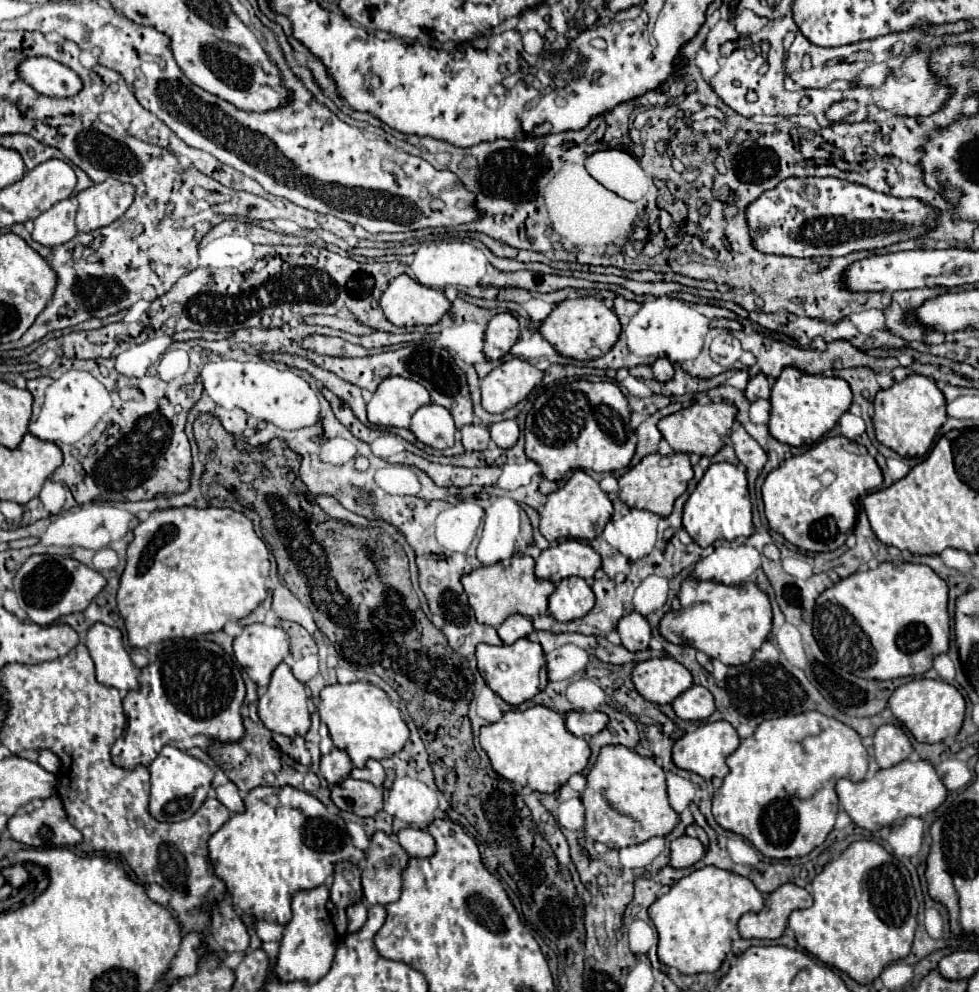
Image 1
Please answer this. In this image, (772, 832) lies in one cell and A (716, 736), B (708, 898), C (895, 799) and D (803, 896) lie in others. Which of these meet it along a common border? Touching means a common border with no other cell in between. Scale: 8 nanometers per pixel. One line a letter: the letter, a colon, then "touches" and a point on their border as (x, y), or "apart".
A: touches (726, 759)
B: apart
C: touches (848, 780)
D: apart

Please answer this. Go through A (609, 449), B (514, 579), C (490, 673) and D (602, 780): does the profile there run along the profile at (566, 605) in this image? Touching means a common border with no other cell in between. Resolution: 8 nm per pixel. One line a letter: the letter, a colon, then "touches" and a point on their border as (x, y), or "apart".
A: apart
B: touches (549, 596)
C: apart
D: apart

